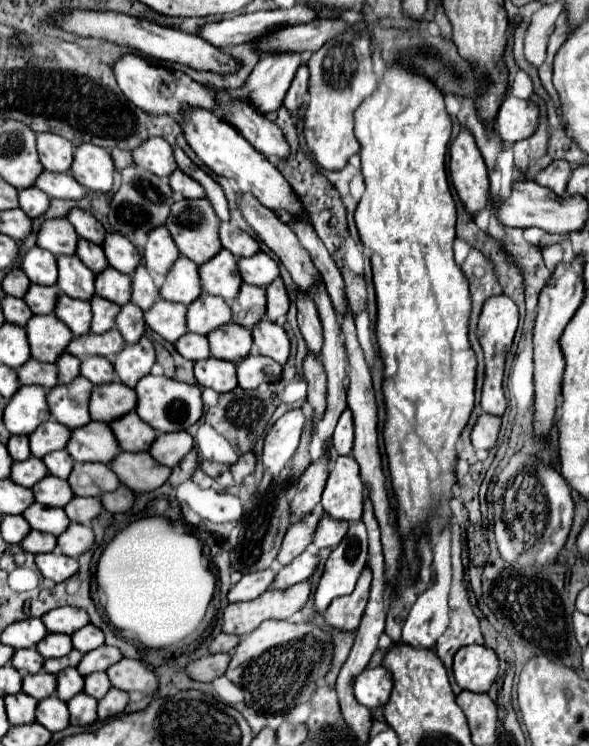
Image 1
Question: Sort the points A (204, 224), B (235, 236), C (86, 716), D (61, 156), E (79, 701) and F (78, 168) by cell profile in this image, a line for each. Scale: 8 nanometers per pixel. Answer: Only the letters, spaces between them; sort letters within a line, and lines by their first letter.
A
B
C E
D
F

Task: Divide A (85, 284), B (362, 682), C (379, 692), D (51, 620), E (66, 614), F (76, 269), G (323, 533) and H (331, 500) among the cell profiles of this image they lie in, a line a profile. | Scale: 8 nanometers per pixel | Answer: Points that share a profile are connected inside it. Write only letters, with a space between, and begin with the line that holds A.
A F
B C
D E
G
H

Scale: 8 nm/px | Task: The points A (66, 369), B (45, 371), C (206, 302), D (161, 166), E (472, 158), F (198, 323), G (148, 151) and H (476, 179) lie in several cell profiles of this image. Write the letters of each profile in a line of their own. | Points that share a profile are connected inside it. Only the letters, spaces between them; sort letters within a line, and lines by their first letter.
A
B
C F
D G
E H

